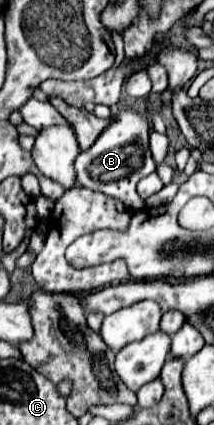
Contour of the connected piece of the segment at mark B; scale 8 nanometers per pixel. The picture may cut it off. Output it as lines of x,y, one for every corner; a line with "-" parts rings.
121,108
117,112
117,118
105,128
105,132
101,132
95,144
77,156
75,162
77,182
89,190
105,192
121,200
131,212
139,212
141,208
145,208
145,202
139,198
135,186
141,178
145,178
157,168
149,150
149,134
151,134
149,118
145,118
133,108

